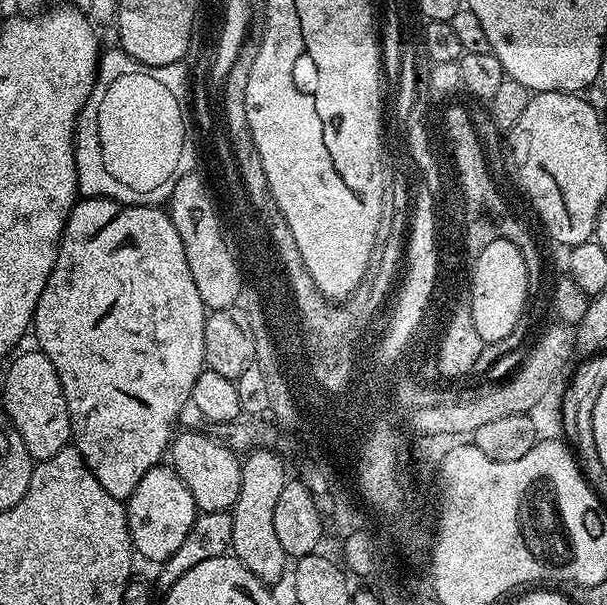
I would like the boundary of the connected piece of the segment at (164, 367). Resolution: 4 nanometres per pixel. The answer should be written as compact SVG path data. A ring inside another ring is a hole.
M82 198L74 203L67 217L67 225L61 234L61 247L57 251L57 260L49 274L47 285L39 297L39 305L33 314L32 334L37 334L36 346L55 365L55 373L59 373L59 381L63 389L63 397L67 401L67 409L71 417L72 446L83 457L83 461L95 473L99 485L111 493L111 497L125 501L129 494L143 481L143 473L147 469L158 466L166 458L169 445L173 441L177 418L184 407L190 406L195 389L195 377L206 370L205 350L203 349L203 329L207 309L203 305L203 297L199 297L199 289L195 289L195 281L191 281L191 269L187 269L187 257L183 253L183 241L179 241L179 233L173 224L168 210L156 207L126 207L116 203L114 199Z

